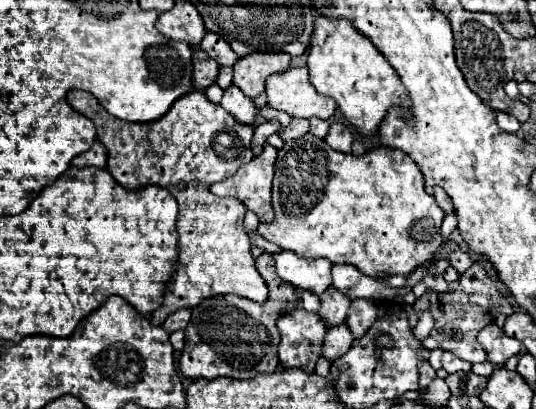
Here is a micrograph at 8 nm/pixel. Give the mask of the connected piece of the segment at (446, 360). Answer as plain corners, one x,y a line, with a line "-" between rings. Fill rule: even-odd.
444,352
444,354
442,354
442,368
444,368
448,374
450,374
450,372
468,372
468,370
472,368
472,364
456,358
452,352

